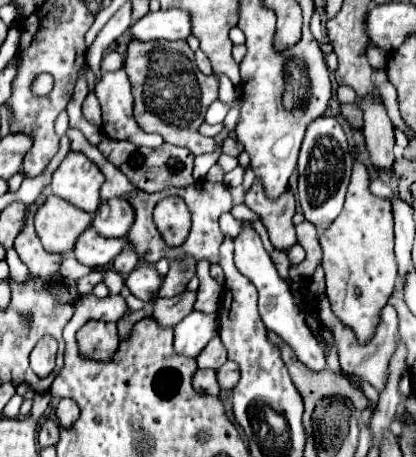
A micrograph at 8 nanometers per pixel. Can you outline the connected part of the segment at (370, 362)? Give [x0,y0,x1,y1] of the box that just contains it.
[316,297,398,391]

